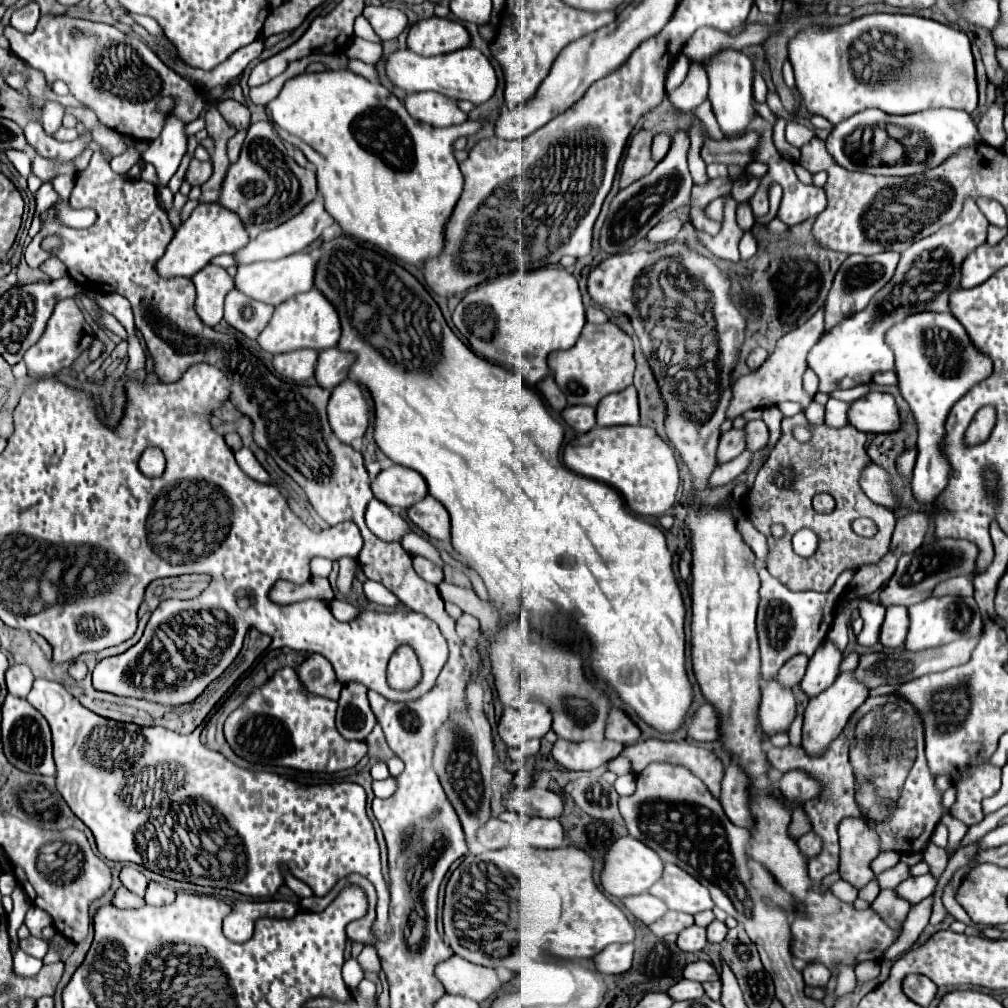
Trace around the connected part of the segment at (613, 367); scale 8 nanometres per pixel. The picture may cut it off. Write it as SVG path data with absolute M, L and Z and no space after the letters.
M586 324L578 342L570 350L552 352L548 356L548 366L556 378L558 386L564 392L570 406L588 404L598 406L598 402L612 394L620 392L632 384L634 376L634 344L628 334L624 334L616 324Z

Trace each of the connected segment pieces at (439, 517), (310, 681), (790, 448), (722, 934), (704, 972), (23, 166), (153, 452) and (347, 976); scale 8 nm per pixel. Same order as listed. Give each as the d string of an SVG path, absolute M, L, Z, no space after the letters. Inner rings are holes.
M426 496L424 500L416 502L408 510L408 518L430 538L448 542L450 540L450 516L448 510L436 502L436 498Z
M312 654L310 658L306 658L296 672L298 672L302 686L310 694L324 696L330 700L338 700L342 686L338 684L332 666L320 654Z
M796 414L782 420L782 438L774 446L774 454L770 454L768 462L756 474L750 496L746 496L748 518L768 538L768 572L774 578L784 582L790 590L828 592L842 570L874 564L890 550L896 516L890 508L868 500L868 496L860 488L860 474L868 464L872 464L866 454L866 432L860 432L852 424L846 424L842 428L814 424L812 440L800 444L792 436L792 428L796 424L808 426L806 416ZM820 492L828 492L836 500L836 508L830 514L820 514L812 508L812 498ZM860 516L872 518L878 524L876 536L860 538L858 534L854 534L850 522ZM774 524L784 526L786 534L782 538L772 536L770 530ZM800 528L812 528L820 538L820 546L810 558L800 558L792 550L792 534Z
M714 920L710 926L708 926L708 942L722 942L726 938L726 924L720 922L720 920Z
M698 960L698 962L692 962L684 968L684 978L696 980L696 982L708 982L708 980L718 980L720 976L710 962Z
M8 150L6 152L8 160L12 162L12 166L22 174L22 176L28 176L30 174L30 156L26 152L20 152L20 150Z
M146 448L144 454L140 456L140 470L142 474L146 474L148 478L158 478L162 476L166 468L166 460L160 448Z
M348 958L344 964L344 982L348 988L356 988L360 984L360 980L364 980L364 970L358 964L356 958Z

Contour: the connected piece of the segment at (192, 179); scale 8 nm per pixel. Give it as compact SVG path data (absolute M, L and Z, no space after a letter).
M194 158L194 160L190 162L188 172L186 172L186 180L188 180L192 186L202 186L202 184L210 178L210 174L212 174L212 164L210 164L210 160L200 162L200 160Z

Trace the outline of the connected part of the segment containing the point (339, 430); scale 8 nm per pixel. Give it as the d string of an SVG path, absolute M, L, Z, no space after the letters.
M354 380L340 382L328 402L328 420L334 434L344 444L362 438L370 426L370 406L362 392L362 386Z

